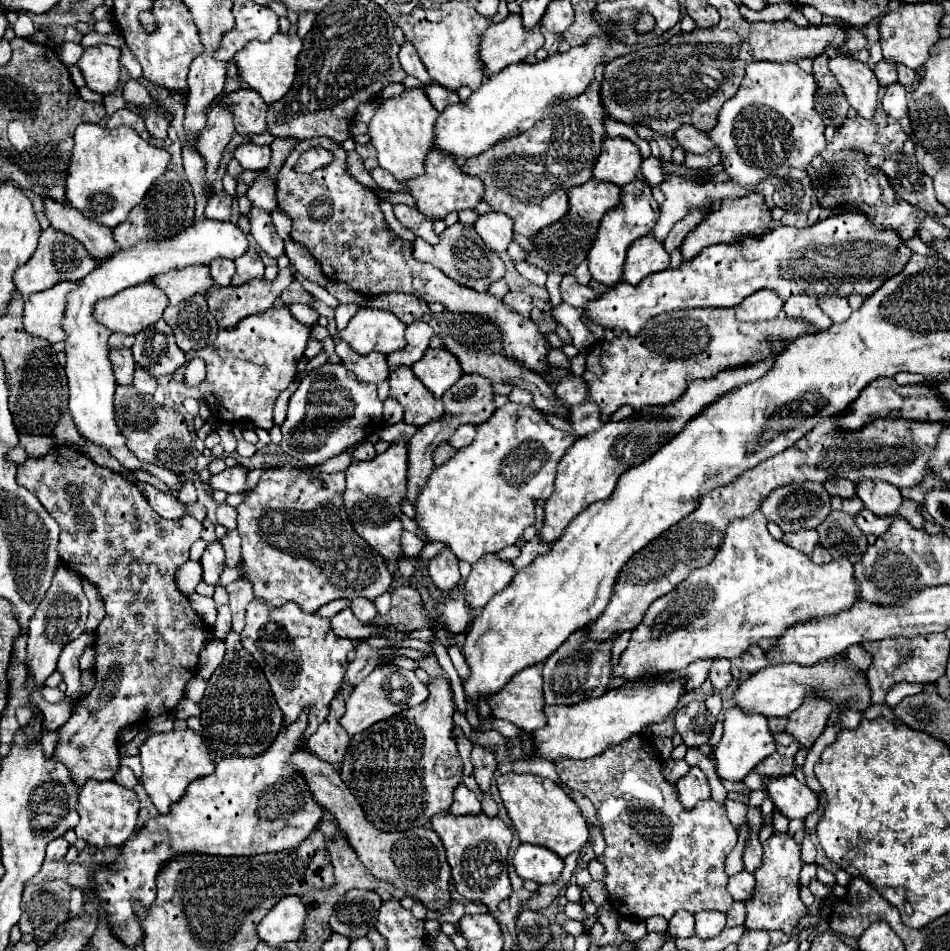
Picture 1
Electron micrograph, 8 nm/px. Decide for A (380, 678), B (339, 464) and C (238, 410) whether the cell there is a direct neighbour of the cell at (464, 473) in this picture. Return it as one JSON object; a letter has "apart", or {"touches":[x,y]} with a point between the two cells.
{"A":"apart","B":"apart","C":"apart"}

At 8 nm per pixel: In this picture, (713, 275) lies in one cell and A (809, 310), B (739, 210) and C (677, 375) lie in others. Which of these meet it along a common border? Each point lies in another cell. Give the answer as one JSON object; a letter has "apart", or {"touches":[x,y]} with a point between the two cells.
{"A":{"touches":[801,293]},"B":{"touches":[726,243]},"C":{"touches":[676,310]}}

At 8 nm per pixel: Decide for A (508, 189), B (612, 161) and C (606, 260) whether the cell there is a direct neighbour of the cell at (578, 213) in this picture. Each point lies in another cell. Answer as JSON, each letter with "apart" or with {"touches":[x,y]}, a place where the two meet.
{"A":{"touches":[568,208]},"B":{"touches":[607,181]},"C":{"touches":[595,235]}}

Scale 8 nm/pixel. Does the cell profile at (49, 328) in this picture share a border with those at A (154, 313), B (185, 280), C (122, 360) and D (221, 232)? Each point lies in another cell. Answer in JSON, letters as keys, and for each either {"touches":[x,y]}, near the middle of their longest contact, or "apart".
{"A":"apart","B":"apart","C":"apart","D":{"touches":[65,311]}}

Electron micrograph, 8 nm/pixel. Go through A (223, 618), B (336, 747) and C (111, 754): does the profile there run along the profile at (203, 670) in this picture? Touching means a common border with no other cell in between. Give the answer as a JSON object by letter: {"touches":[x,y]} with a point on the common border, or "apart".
{"A":{"touches":[215,634]},"B":"apart","C":{"touches":[203,647]}}

